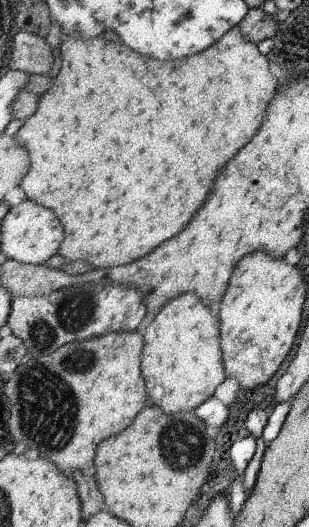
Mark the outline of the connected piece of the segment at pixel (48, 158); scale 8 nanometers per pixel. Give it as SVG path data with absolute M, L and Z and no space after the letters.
M238 26L226 32L213 44L213 48L209 47L209 50L205 50L197 56L191 56L189 60L159 62L153 58L145 58L145 56L129 50L127 46L105 40L105 38L95 38L89 42L69 38L63 44L63 60L65 60L65 68L59 76L59 84L49 94L43 96L39 112L35 116L31 116L29 120L26 119L26 124L16 134L17 138L30 150L32 156L32 167L22 182L22 188L29 199L52 208L62 221L65 220L67 236L59 254L67 262L85 260L94 266L95 270L135 262L137 258L147 256L151 250L155 250L165 240L183 232L183 228L191 222L193 212L197 212L205 204L221 168L257 134L257 130L261 128L261 124L265 120L265 116L257 116L257 114L261 114L265 104L268 106L278 92L279 82L277 77L269 72L267 58L259 52L257 44L253 44L243 36Z

